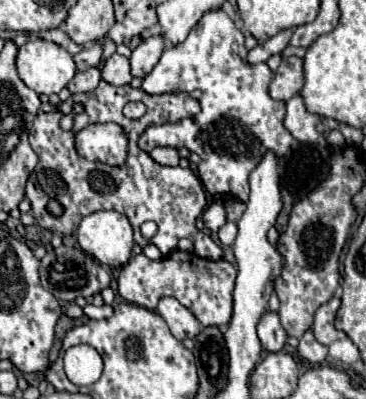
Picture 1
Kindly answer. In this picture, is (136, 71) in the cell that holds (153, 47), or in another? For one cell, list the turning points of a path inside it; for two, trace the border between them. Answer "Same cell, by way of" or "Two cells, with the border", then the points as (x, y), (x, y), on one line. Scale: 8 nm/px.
Same cell, by way of (136, 70)

